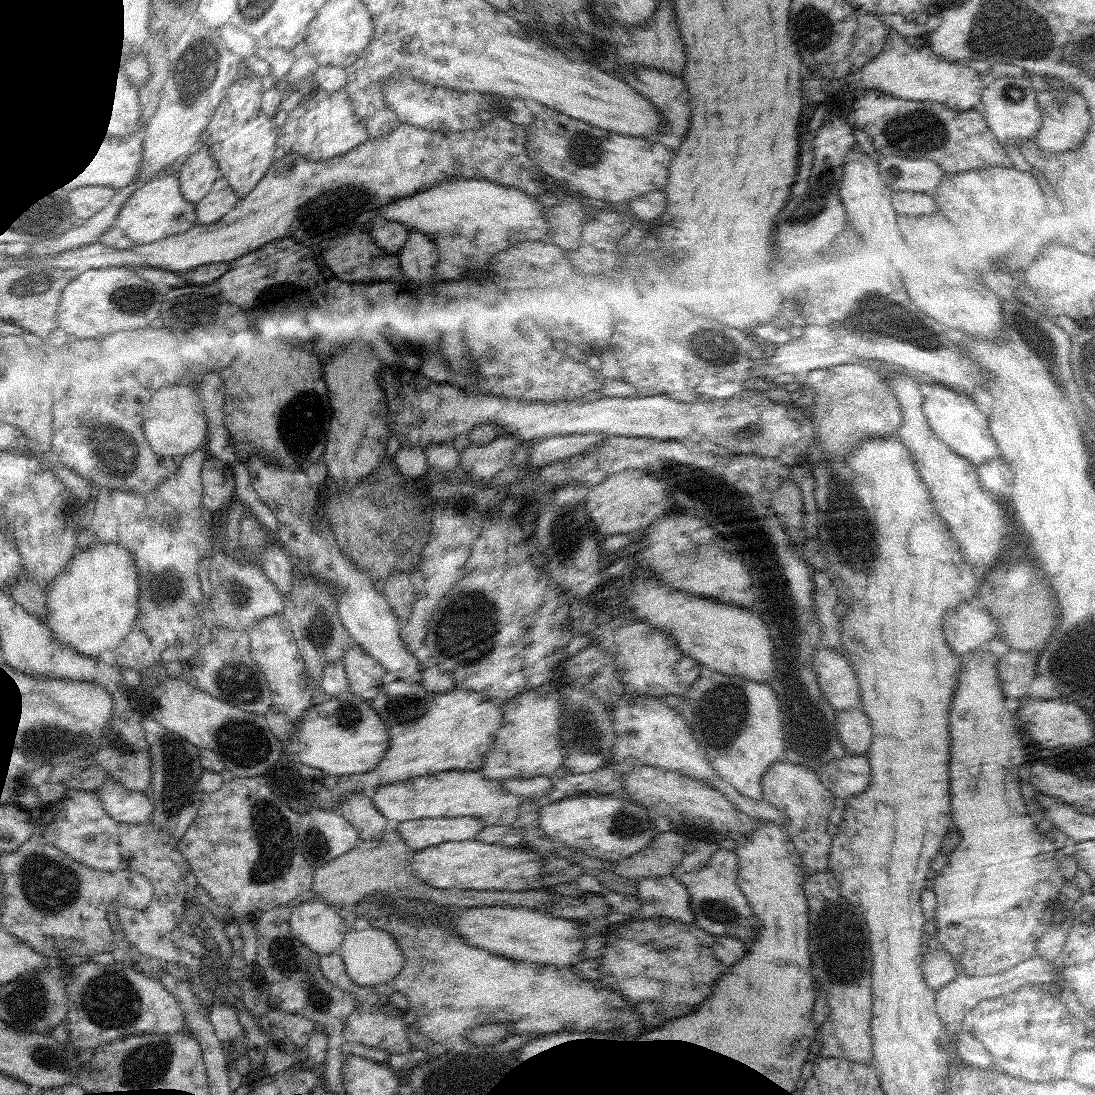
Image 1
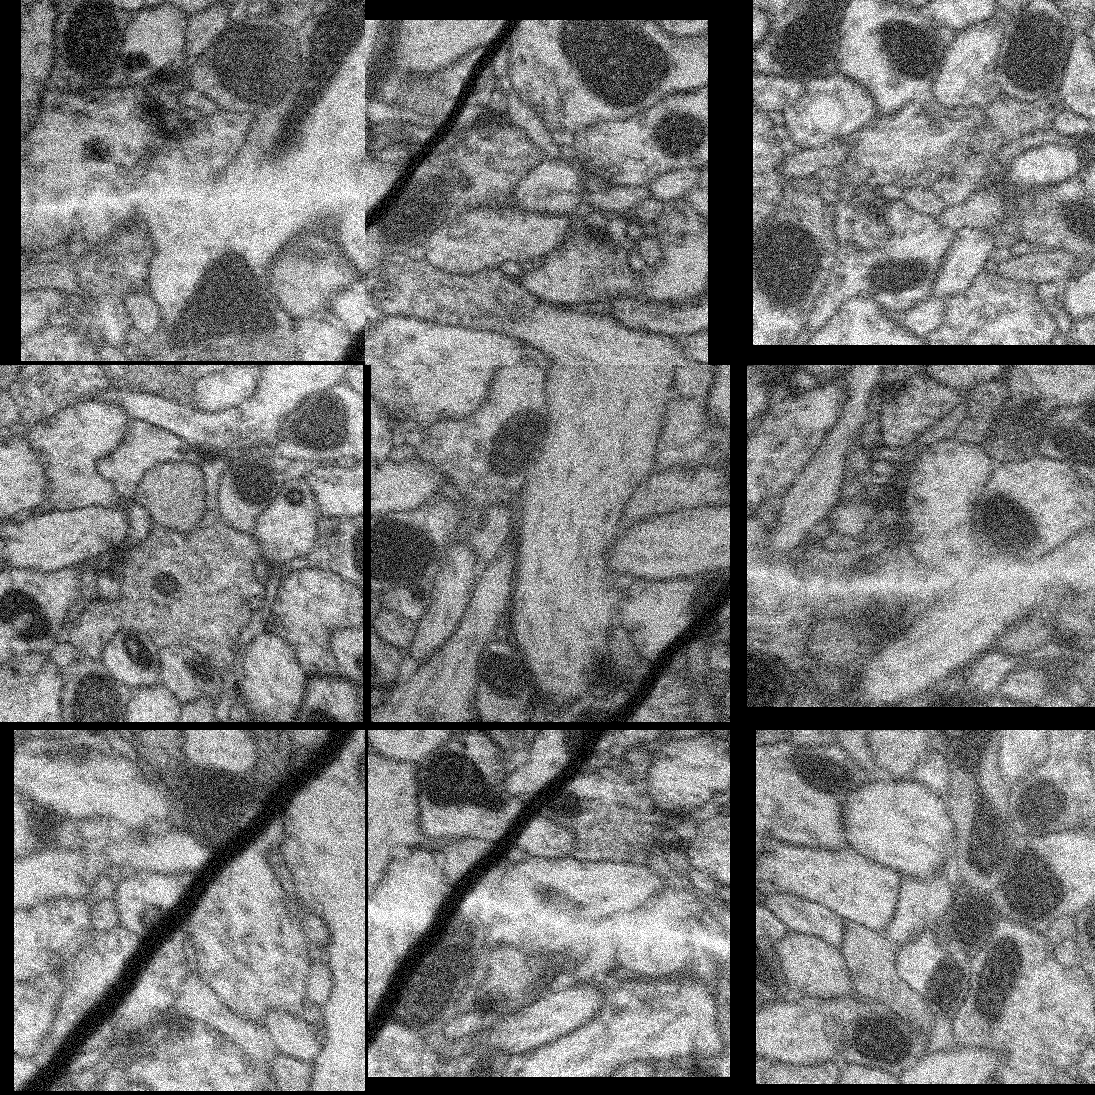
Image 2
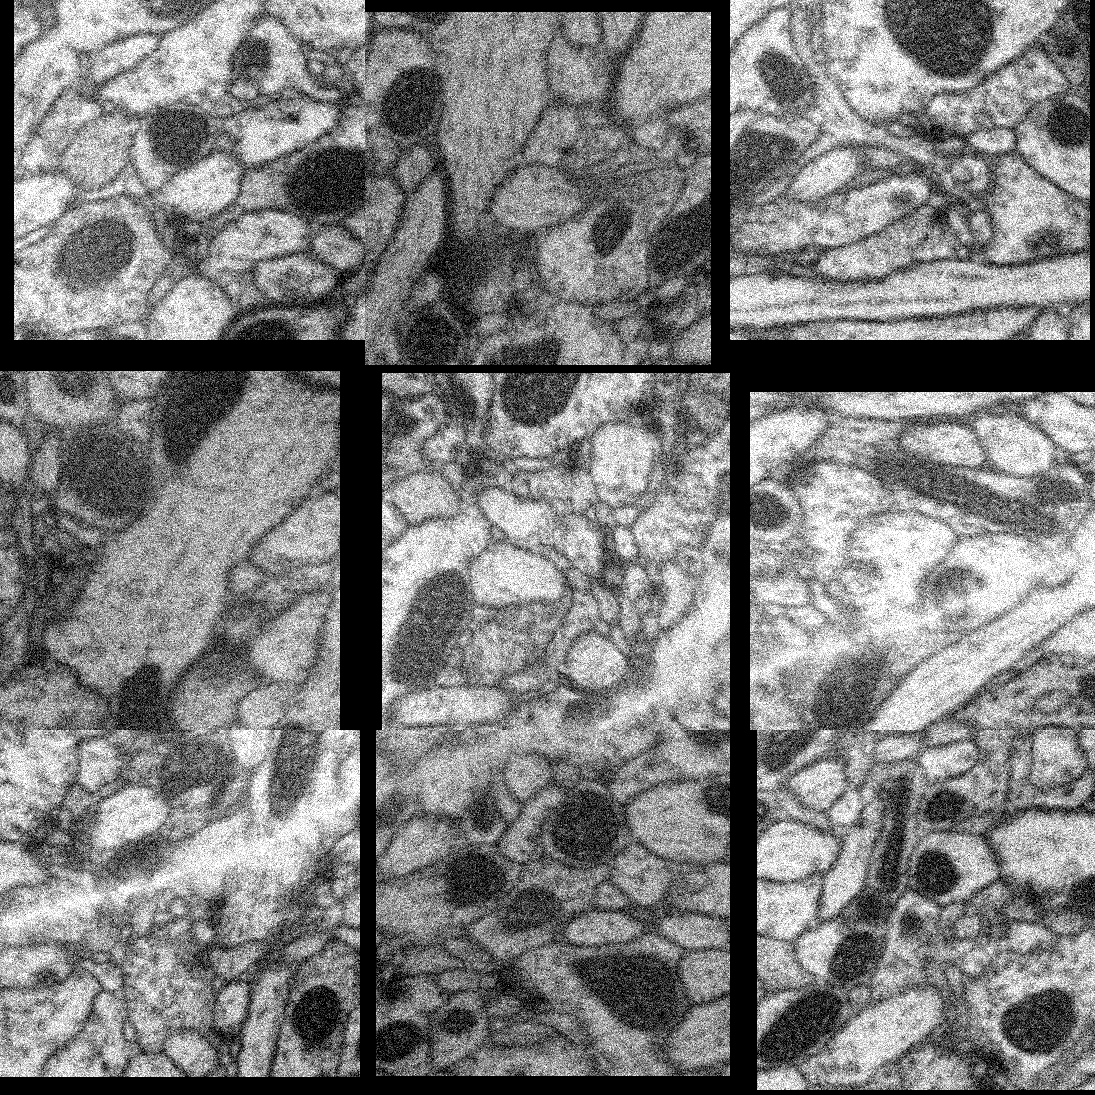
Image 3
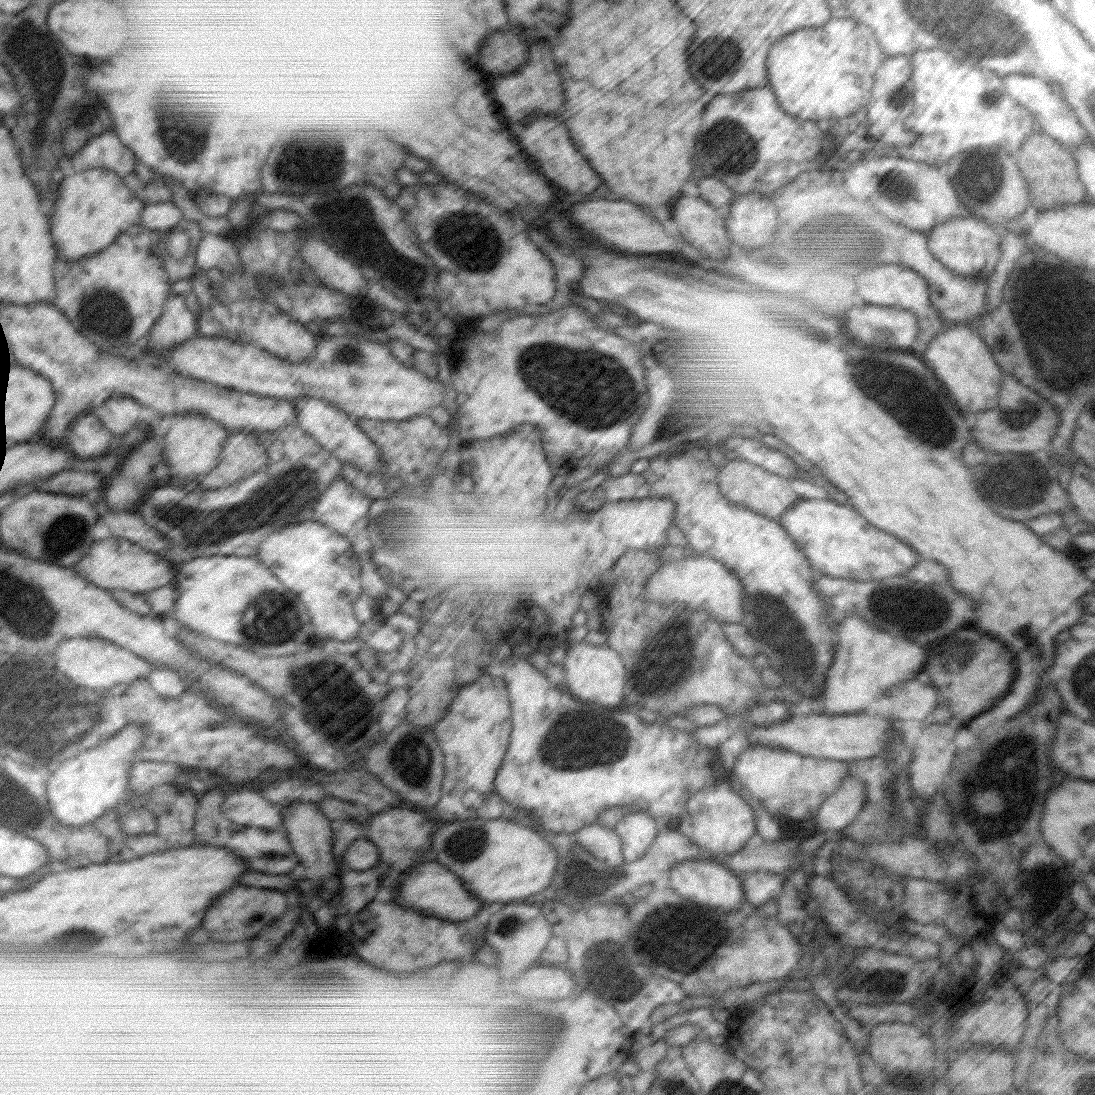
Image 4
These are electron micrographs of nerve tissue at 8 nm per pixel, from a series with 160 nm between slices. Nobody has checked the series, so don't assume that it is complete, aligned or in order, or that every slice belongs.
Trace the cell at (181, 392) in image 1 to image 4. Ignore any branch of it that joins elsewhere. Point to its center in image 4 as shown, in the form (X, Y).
(91, 663)

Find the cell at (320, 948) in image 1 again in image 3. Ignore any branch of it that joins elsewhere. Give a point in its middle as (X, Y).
(880, 1034)

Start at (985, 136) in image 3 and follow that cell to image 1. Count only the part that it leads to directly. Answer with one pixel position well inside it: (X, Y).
(234, 40)

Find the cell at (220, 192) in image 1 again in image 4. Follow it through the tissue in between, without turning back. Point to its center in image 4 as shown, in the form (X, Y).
(120, 414)

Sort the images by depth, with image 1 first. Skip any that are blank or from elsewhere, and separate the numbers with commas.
1, 2, 3, 4

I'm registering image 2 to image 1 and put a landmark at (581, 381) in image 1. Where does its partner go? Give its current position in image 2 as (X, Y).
(702, 847)

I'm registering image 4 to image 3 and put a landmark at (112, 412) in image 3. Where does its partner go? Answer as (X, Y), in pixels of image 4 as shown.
(1000, 435)

